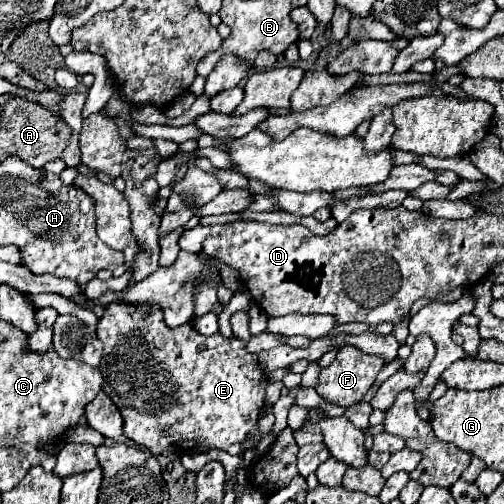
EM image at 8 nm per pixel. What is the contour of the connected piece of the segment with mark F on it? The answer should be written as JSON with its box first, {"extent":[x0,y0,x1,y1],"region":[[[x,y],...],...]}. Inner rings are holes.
{"extent":[315,347,383,407],"region":[[[341,347],[337,351],[337,359],[329,367],[321,369],[315,391],[333,405],[341,405],[341,407],[355,405],[369,391],[369,387],[373,385],[381,367],[383,367],[383,359],[379,359],[375,355],[367,355],[367,353],[359,351],[357,347]]]}

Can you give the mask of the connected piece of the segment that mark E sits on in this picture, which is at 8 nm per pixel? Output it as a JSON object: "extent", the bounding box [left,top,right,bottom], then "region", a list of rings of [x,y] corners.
{"extent":[97,303,267,455],"region":[[[111,303],[105,307],[105,315],[101,317],[99,321],[99,327],[97,327],[97,335],[99,335],[99,341],[103,343],[103,363],[99,365],[99,371],[103,375],[103,391],[111,397],[111,401],[119,407],[121,415],[123,415],[123,431],[125,435],[135,441],[137,445],[143,445],[147,447],[151,453],[155,455],[161,455],[163,449],[175,445],[175,447],[183,447],[187,451],[193,451],[193,449],[205,449],[205,447],[217,447],[217,449],[223,449],[231,455],[237,455],[241,451],[241,445],[245,449],[251,449],[255,447],[253,439],[249,439],[249,431],[257,425],[257,417],[259,417],[259,411],[263,407],[263,401],[265,401],[265,387],[267,387],[267,377],[263,375],[261,367],[259,367],[259,361],[257,361],[257,355],[255,353],[247,353],[245,351],[245,345],[239,337],[223,337],[221,333],[215,333],[215,335],[201,335],[195,327],[193,327],[193,321],[187,321],[175,329],[167,327],[165,319],[163,319],[163,311],[159,311],[159,307],[155,305],[139,305],[139,307],[133,307],[129,303]]]}

